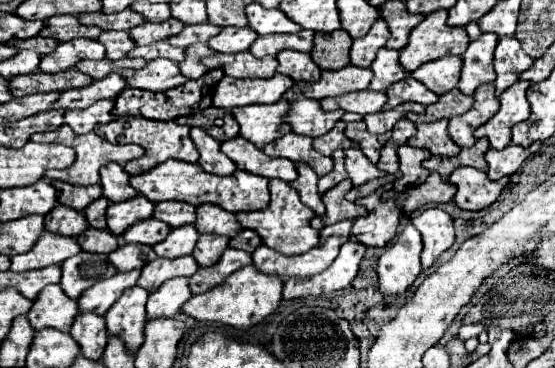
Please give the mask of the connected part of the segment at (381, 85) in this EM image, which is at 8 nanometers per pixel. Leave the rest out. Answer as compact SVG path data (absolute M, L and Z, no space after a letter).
M382 47L378 51L374 63L370 65L372 71L374 71L374 79L370 83L372 91L386 91L392 83L402 81L404 77L410 75L408 71L404 71L404 67L400 65L398 57L400 57L400 51L396 51L396 49Z

